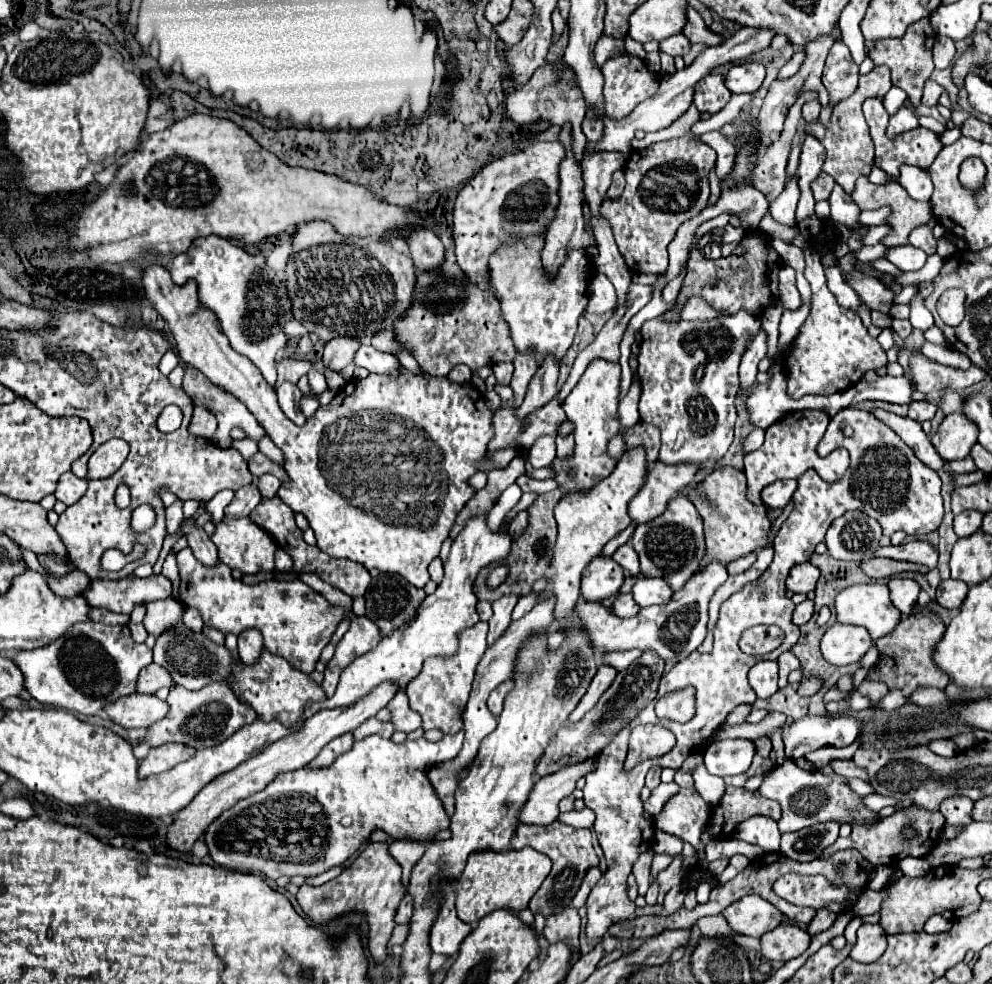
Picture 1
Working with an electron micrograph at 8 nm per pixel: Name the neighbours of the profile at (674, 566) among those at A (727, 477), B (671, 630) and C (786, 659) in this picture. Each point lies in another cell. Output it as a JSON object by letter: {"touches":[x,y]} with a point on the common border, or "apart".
{"A":{"touches":[702,527]},"B":{"touches":[686,582]},"C":"apart"}

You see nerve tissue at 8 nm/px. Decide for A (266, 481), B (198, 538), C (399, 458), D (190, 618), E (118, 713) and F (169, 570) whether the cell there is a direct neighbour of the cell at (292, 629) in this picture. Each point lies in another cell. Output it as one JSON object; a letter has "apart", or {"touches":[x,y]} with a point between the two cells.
{"A":"apart","B":{"touches":[199,561]},"C":"apart","D":{"touches":[198,613]},"E":"apart","F":{"touches":[180,577]}}

